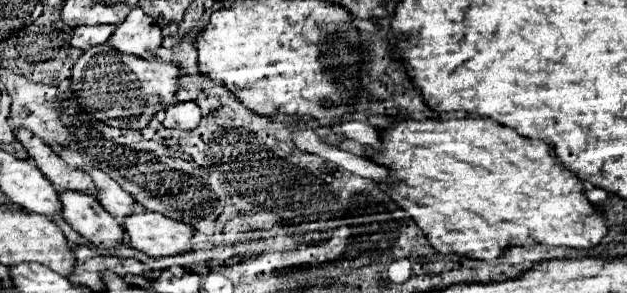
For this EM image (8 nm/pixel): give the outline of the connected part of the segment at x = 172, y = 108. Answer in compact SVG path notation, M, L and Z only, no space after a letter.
M179 101L175 105L169 105L165 109L165 127L175 127L175 129L193 129L201 121L201 109L195 101Z

